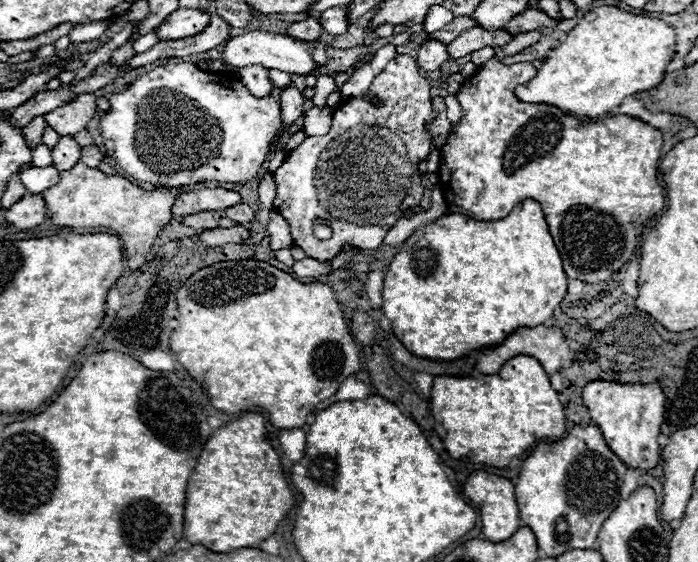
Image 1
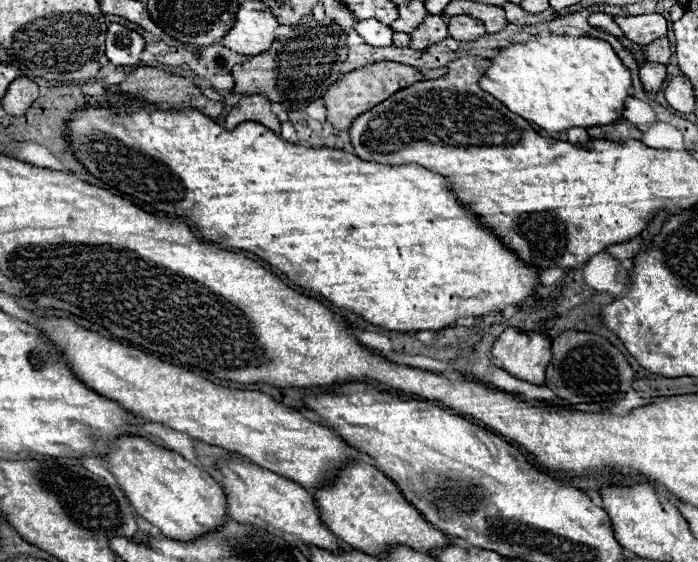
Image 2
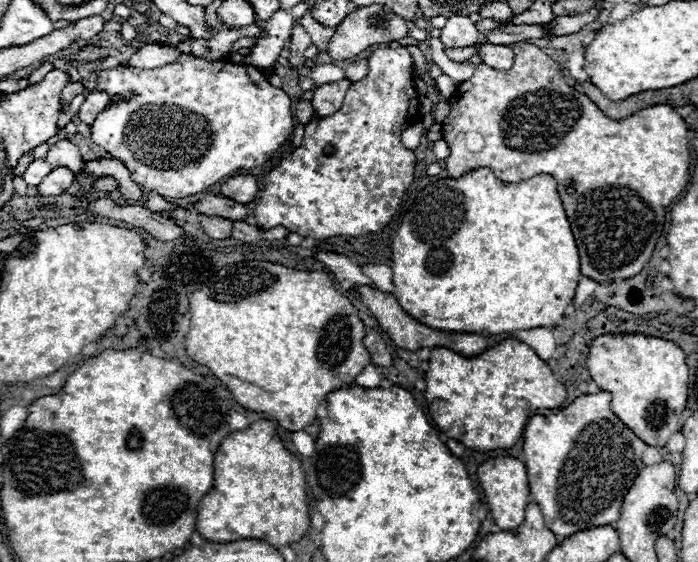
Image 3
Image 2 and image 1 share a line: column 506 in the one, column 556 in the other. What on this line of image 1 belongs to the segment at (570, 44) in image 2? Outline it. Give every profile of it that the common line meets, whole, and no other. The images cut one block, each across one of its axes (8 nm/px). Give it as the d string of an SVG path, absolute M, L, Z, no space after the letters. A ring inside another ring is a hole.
M616 6L594 8L576 24L576 28L568 32L568 38L558 48L554 48L548 58L542 60L542 68L538 70L538 74L530 82L516 88L516 98L528 104L548 102L564 112L596 118L620 106L626 96L658 86L664 78L666 64L674 56L674 42L674 30L658 18L634 16Z

